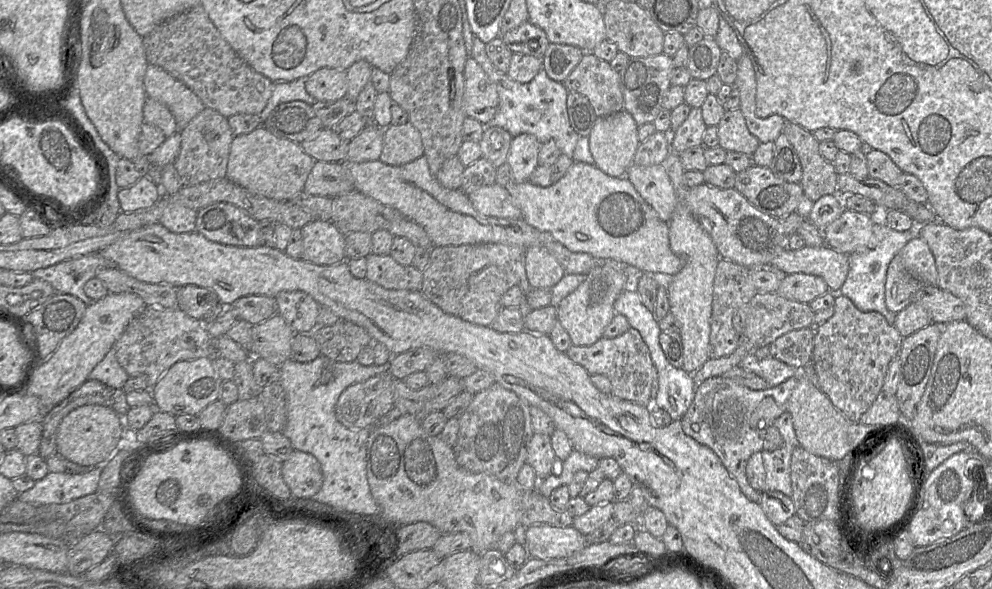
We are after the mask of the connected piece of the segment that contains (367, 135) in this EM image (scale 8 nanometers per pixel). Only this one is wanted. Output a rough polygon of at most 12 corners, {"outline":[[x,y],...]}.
{"outline":[[372,120],[348,143],[347,161],[379,160],[383,130]]}

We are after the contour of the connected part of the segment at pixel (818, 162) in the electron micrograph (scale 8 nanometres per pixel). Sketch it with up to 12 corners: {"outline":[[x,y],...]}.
{"outline":[[782,132],[799,157],[804,196],[837,194],[838,173],[813,133]]}

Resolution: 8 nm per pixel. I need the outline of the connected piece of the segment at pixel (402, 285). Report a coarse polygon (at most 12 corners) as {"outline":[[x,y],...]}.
{"outline":[[389,255],[366,257],[365,279],[389,290],[421,291],[423,272]]}

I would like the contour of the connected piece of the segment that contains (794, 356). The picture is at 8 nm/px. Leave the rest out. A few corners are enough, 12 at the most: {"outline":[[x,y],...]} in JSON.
{"outline":[[815,327],[789,331],[770,355],[797,368],[812,359]]}

